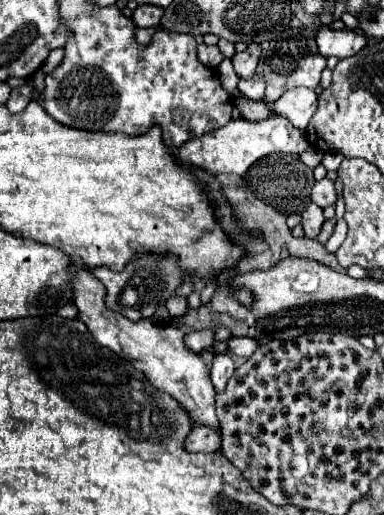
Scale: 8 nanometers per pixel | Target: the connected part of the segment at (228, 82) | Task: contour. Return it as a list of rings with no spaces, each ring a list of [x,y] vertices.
[[[225,57],[225,59],[221,61],[221,65],[219,65],[219,79],[221,79],[223,89],[225,89],[229,95],[235,95],[235,93],[237,93],[237,81],[239,81],[239,77],[235,75],[229,57]]]

